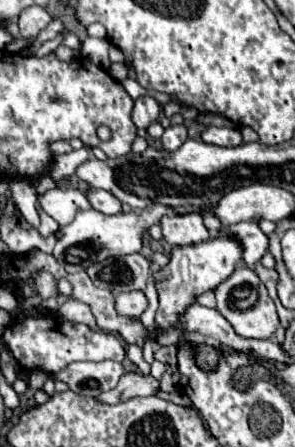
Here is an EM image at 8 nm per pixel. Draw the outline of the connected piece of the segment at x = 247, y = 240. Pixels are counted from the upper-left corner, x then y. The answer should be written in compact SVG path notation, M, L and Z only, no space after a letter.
M237 223L223 227L221 235L235 235L243 243L243 261L253 267L267 253L267 235L259 229L257 223Z

